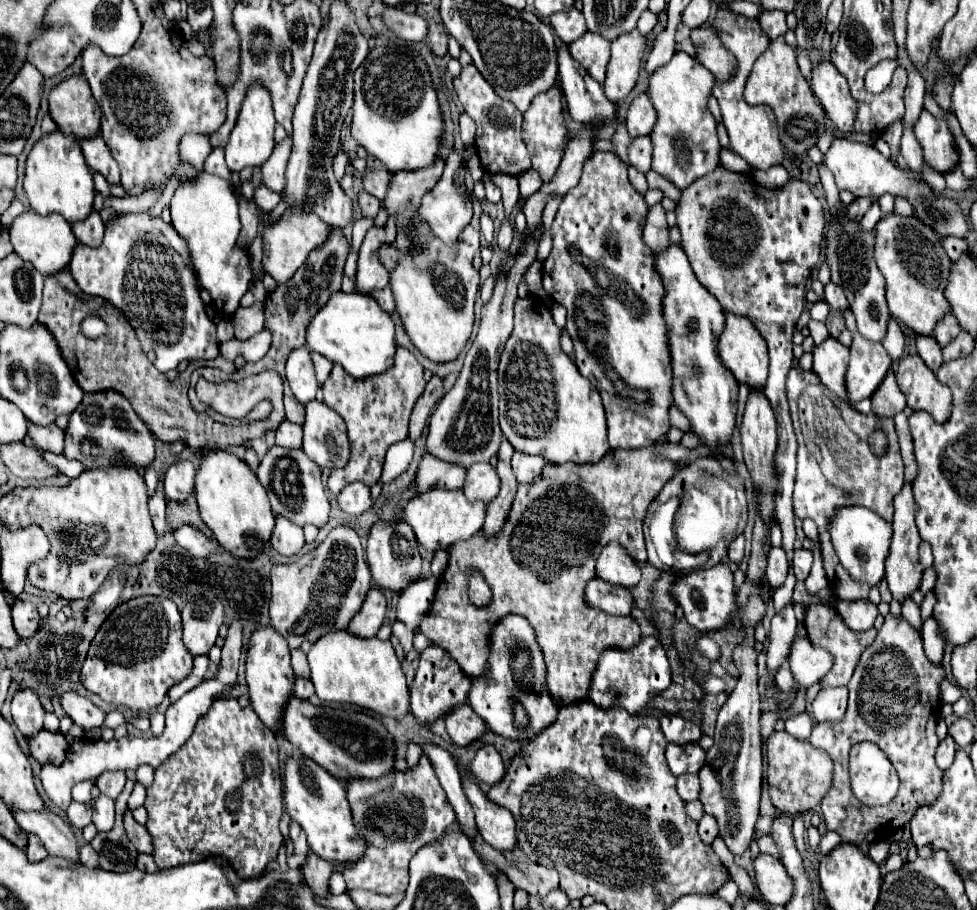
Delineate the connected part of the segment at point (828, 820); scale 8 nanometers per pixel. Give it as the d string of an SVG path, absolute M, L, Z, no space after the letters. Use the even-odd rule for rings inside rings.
M888 614L882 628L878 630L878 636L874 640L872 646L868 646L856 666L856 672L848 684L850 690L850 698L848 698L848 710L846 716L840 722L830 722L830 724L818 724L812 728L812 736L810 736L810 744L824 750L832 762L834 762L834 776L832 776L832 784L830 790L826 792L824 800L822 800L822 818L828 830L834 830L842 836L844 842L852 842L852 844L860 844L860 842L880 842L886 840L886 836L890 838L890 834L896 828L902 828L908 824L908 820L912 818L912 812L920 806L920 804L930 804L936 800L936 796L940 794L940 784L942 784L942 770L936 766L934 762L934 752L938 748L938 736L936 736L936 722L938 722L938 714L940 714L940 686L946 680L944 668L942 664L932 664L928 660L928 656L924 654L922 648L922 634L920 630L916 630L914 626L910 626L902 616L892 616ZM860 740L870 740L874 744L878 744L886 756L890 758L890 762L894 764L898 776L900 776L900 788L898 794L892 798L890 804L886 806L878 806L878 808L868 808L864 804L860 804L852 790L850 790L850 778L848 778L848 752L850 746L860 742ZM854 808L862 808L864 812L852 812Z

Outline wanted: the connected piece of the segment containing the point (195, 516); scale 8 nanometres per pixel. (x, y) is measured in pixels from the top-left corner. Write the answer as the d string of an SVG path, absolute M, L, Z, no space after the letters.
M188 496L188 500L184 500L184 504L176 504L174 500L166 502L166 522L168 526L194 526L204 534L212 534L210 528L202 522L200 514L198 514L198 506L196 506L196 498Z

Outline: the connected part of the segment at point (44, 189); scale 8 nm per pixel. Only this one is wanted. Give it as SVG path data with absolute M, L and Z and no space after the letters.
M54 130L50 134L44 134L34 144L26 160L24 192L28 196L30 206L38 214L56 212L64 216L70 224L84 220L90 214L92 200L94 200L94 182L88 164L84 164L84 156L80 152L76 136Z

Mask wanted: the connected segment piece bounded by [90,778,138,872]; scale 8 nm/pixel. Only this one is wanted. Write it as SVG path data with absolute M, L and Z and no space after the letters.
M128 778L124 790L116 798L116 822L114 822L114 828L108 830L108 832L98 832L96 838L90 842L92 848L96 850L98 858L100 858L100 868L104 868L104 870L124 872L124 870L134 870L136 868L138 850L130 844L130 840L128 840L126 832L124 832L124 826L122 826L122 816L124 816L124 810L126 810L128 796L132 794L134 782L136 780Z

